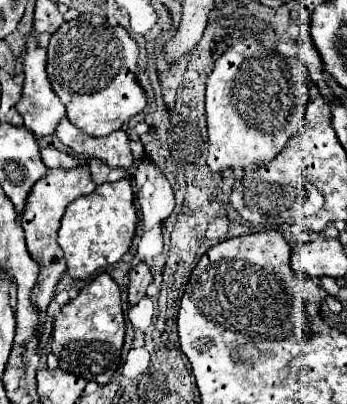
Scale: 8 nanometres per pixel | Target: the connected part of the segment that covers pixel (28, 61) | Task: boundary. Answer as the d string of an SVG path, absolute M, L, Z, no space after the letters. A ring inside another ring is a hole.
M26 35L26 57L24 57L24 87L22 87L22 97L16 103L16 111L22 115L24 125L36 135L36 137L46 137L52 135L56 129L56 123L66 115L64 103L54 95L48 75L46 75L46 49L38 45L34 35Z

